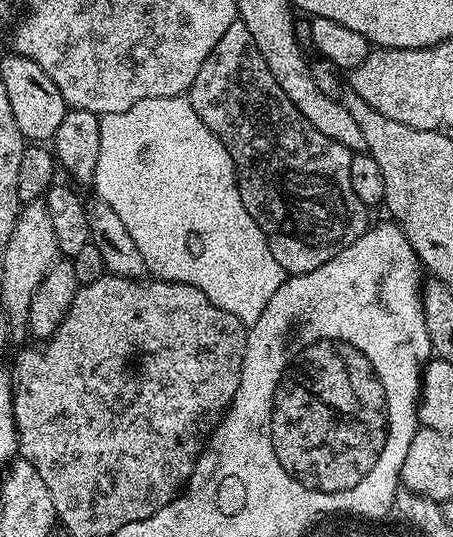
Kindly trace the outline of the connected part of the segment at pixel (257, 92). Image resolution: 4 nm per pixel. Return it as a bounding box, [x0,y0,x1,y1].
[187,18,367,276]

